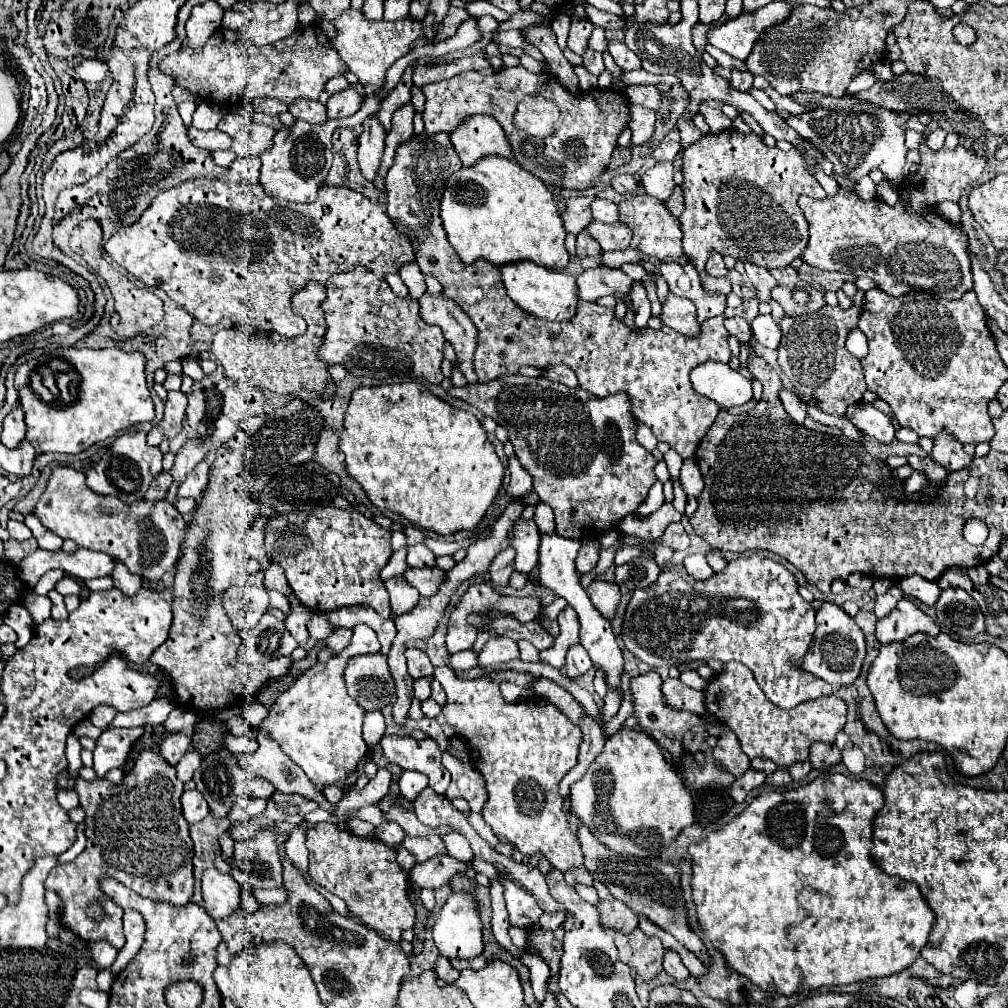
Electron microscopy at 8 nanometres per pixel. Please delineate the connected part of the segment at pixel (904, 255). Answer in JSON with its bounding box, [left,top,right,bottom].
[799,128,987,298]

